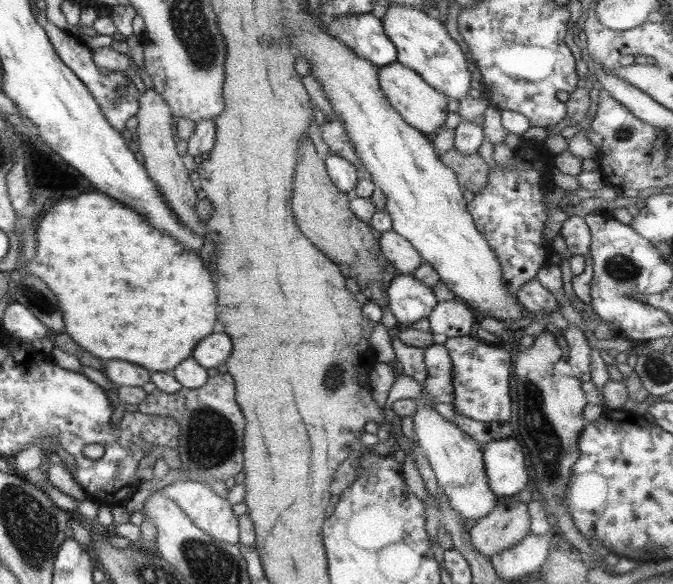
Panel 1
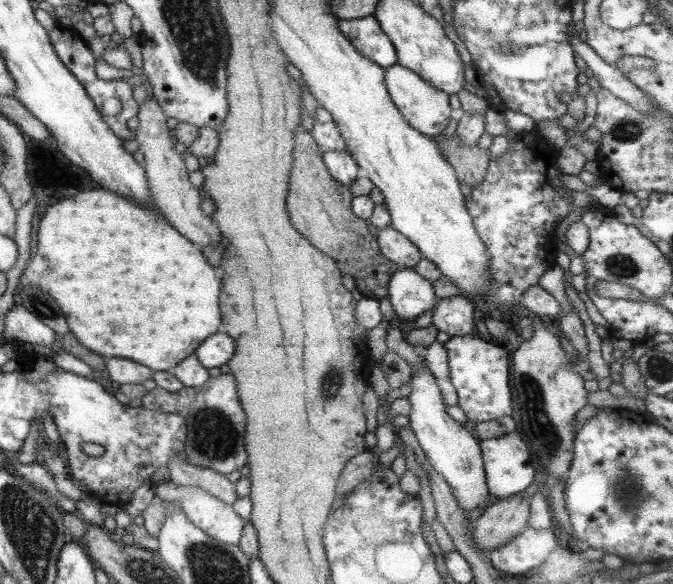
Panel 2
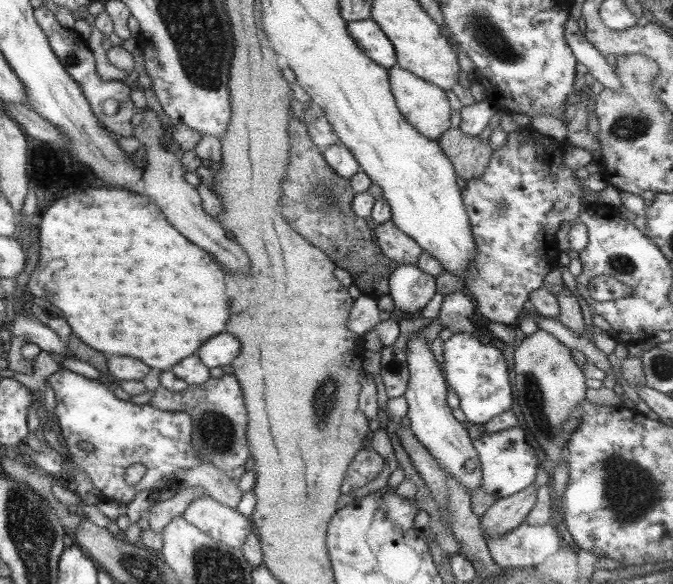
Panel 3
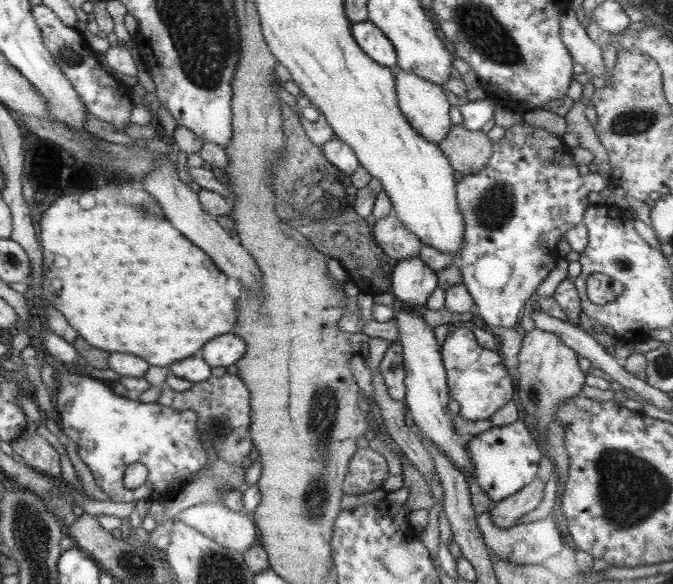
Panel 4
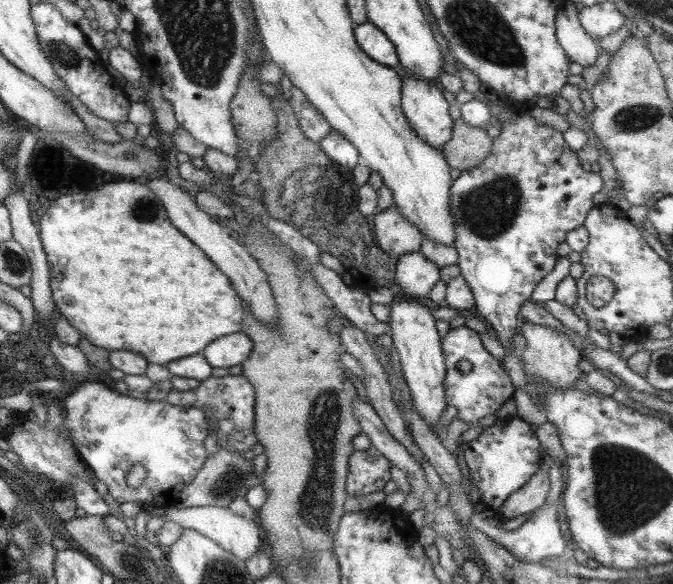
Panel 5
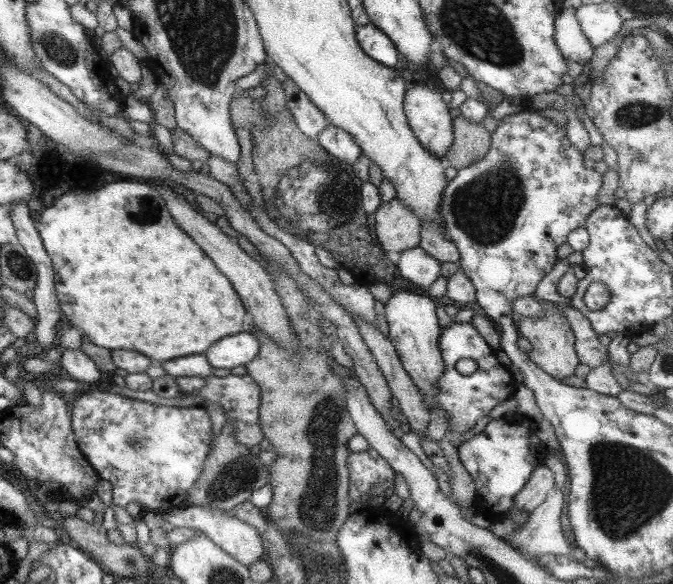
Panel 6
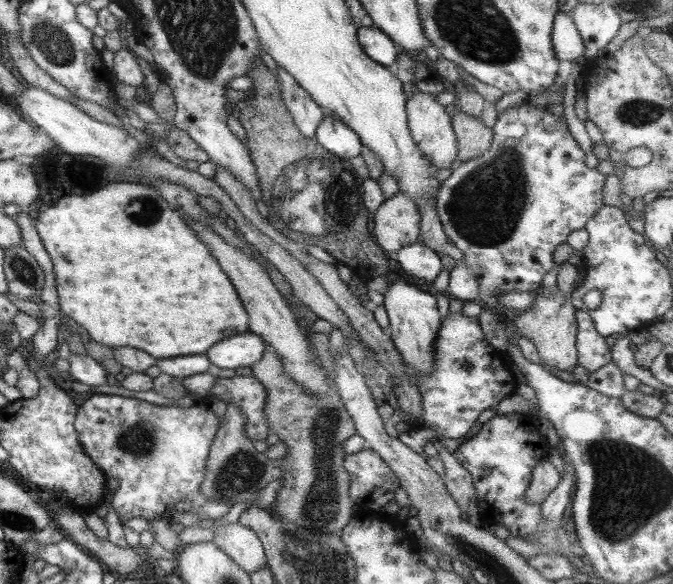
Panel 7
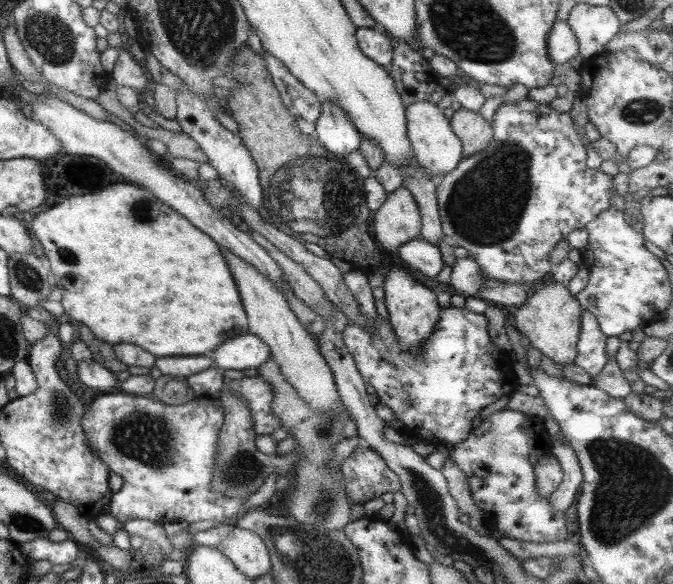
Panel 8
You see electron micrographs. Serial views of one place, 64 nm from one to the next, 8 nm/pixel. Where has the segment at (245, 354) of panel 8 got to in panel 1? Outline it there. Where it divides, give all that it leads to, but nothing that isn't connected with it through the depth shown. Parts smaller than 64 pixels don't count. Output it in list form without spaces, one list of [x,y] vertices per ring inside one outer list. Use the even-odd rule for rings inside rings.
[[[217,332],[217,334],[209,334],[201,342],[197,342],[191,356],[195,358],[195,362],[199,366],[207,369],[216,367],[221,362],[224,363],[231,352],[232,344],[229,338],[221,332]]]

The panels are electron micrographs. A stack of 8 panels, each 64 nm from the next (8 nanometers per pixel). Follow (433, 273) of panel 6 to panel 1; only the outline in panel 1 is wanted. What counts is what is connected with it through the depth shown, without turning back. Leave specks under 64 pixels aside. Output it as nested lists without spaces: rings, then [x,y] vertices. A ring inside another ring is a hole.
[[[397,274],[397,277],[387,287],[387,299],[389,312],[391,312],[397,321],[397,329],[411,327],[414,322],[428,318],[437,302],[432,294],[432,288],[421,284],[419,280],[415,279],[413,274]]]

